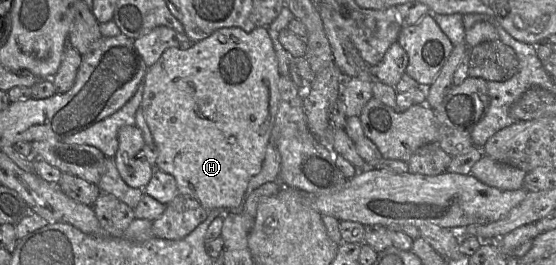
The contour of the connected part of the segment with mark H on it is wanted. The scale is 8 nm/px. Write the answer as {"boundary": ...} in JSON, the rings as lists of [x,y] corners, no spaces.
{"boundary":[[[238,27],[219,29],[207,38],[194,42],[188,49],[167,49],[158,61],[148,68],[142,83],[142,102],[140,107],[152,135],[153,143],[158,148],[155,168],[175,178],[178,194],[197,200],[208,211],[215,209],[229,211],[242,206],[249,181],[260,173],[267,146],[271,142],[271,133],[280,102],[278,88],[280,77],[276,52],[265,27],[256,28],[251,32],[245,32]]]}

